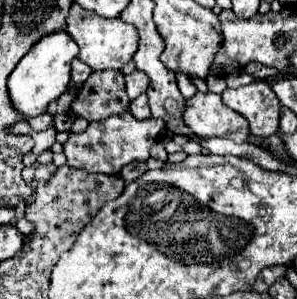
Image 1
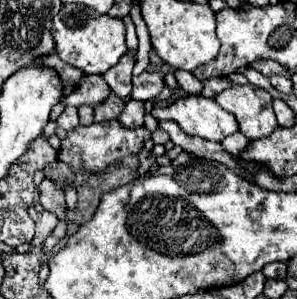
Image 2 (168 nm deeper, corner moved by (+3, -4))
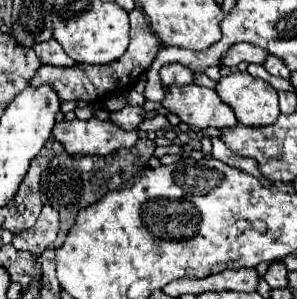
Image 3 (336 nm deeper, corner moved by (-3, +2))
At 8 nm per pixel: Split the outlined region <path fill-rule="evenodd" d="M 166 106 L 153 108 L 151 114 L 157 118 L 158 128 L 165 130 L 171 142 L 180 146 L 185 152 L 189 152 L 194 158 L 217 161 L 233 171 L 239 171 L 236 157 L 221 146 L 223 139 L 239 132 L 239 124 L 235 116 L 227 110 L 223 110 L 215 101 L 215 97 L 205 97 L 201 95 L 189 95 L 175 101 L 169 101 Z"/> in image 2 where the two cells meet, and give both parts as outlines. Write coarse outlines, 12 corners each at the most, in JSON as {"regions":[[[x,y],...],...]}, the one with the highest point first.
{"regions":[[[189,95],[153,108],[187,135],[221,143],[239,132],[215,97]],[[157,120],[171,142],[194,158],[239,171],[236,157],[219,142],[190,136],[174,120]]]}

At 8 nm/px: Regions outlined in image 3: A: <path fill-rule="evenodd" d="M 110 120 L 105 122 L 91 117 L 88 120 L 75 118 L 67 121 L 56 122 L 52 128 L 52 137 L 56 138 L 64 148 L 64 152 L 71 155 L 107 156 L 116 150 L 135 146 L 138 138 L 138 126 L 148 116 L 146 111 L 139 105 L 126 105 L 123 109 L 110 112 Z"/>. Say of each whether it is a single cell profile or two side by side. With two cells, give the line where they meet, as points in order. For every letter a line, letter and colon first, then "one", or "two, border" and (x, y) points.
A: two, border (110, 120), (122, 129), (134, 129), (136, 131)

